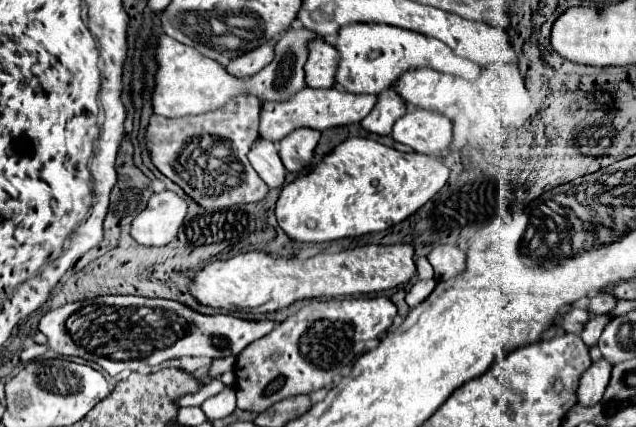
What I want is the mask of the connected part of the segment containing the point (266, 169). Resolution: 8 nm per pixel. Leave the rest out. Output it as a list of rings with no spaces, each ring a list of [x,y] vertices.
[[[256,139],[254,147],[248,153],[248,159],[256,173],[268,183],[268,187],[282,187],[286,169],[284,163],[276,151],[276,143],[270,143],[266,139]]]

